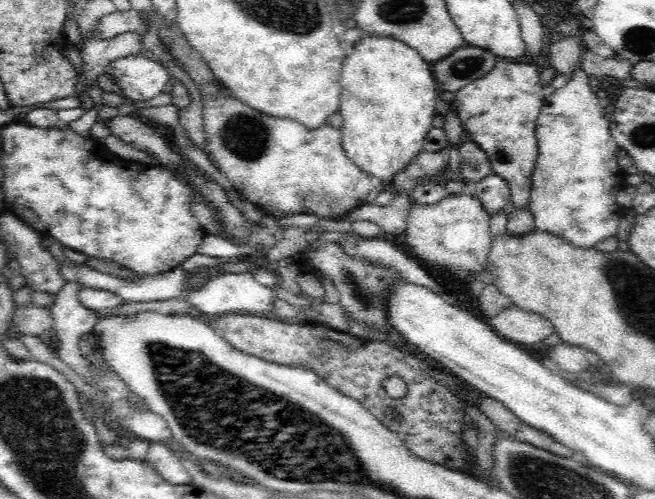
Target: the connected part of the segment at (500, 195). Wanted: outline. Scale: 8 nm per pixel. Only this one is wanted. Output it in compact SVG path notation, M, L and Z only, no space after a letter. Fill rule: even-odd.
M494 172L480 182L448 181L445 189L449 194L475 196L490 215L504 210L504 206L511 200L509 184Z

